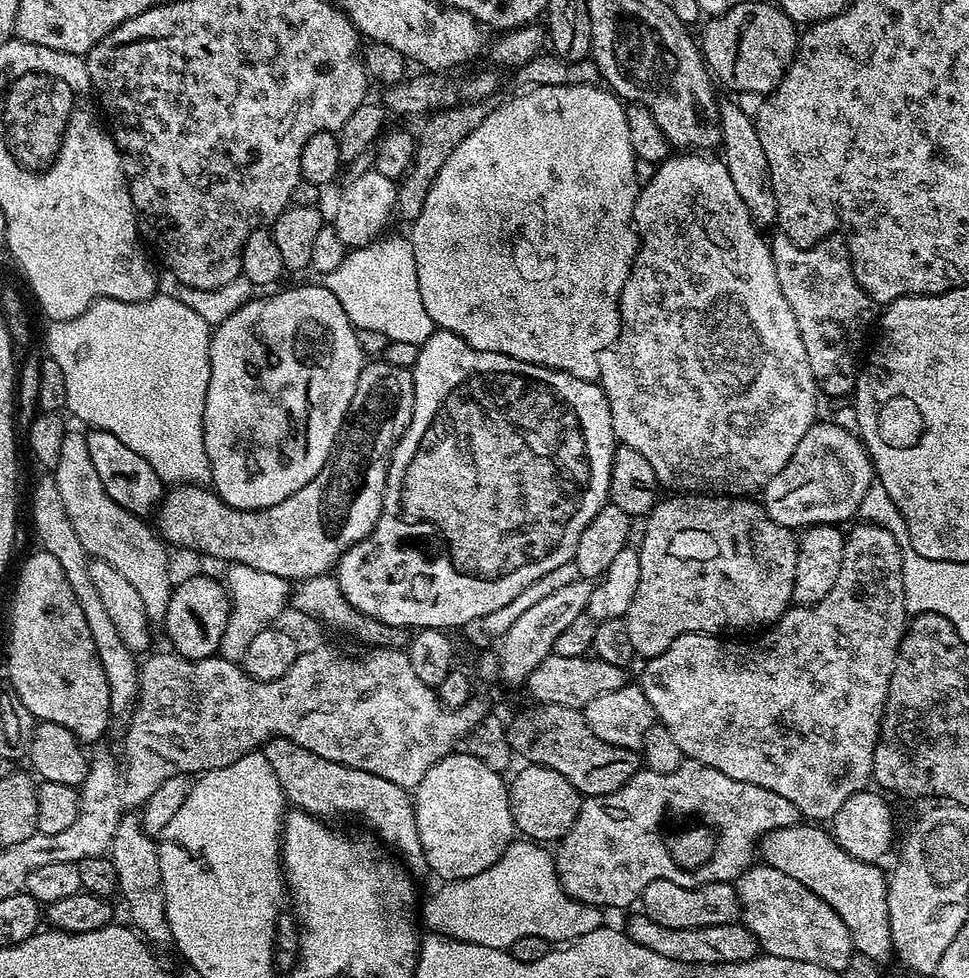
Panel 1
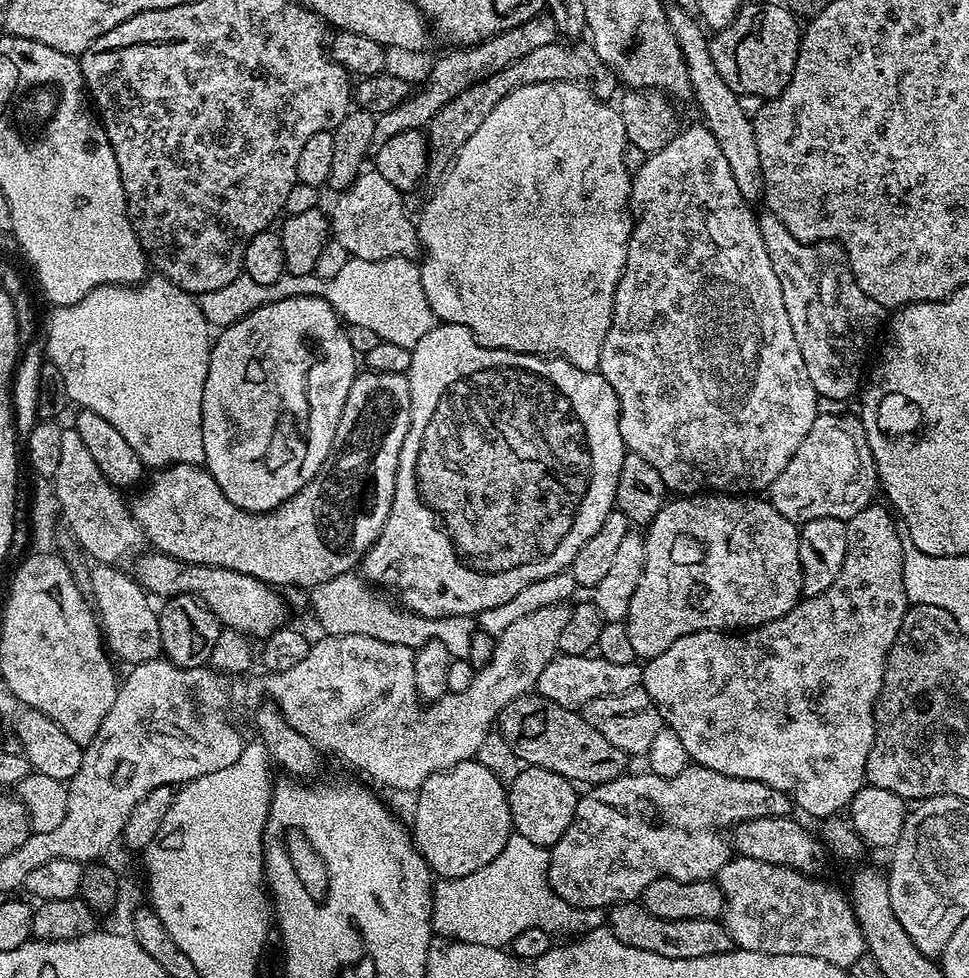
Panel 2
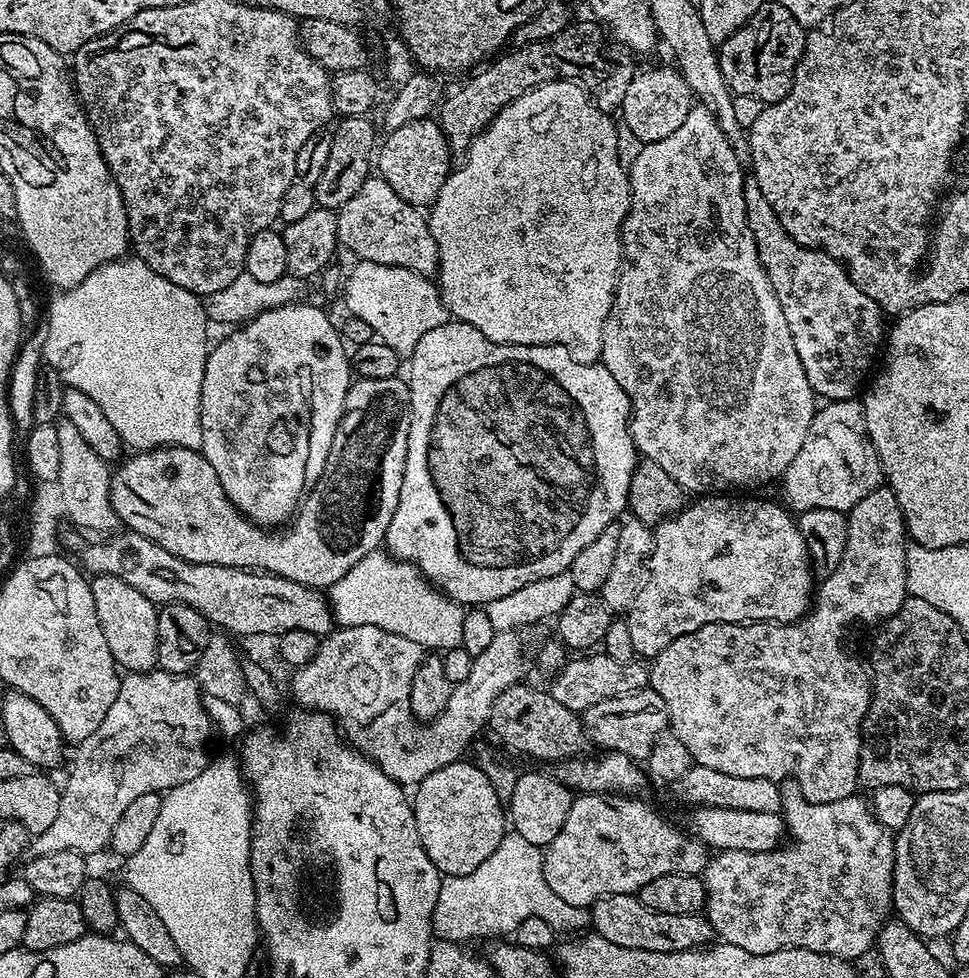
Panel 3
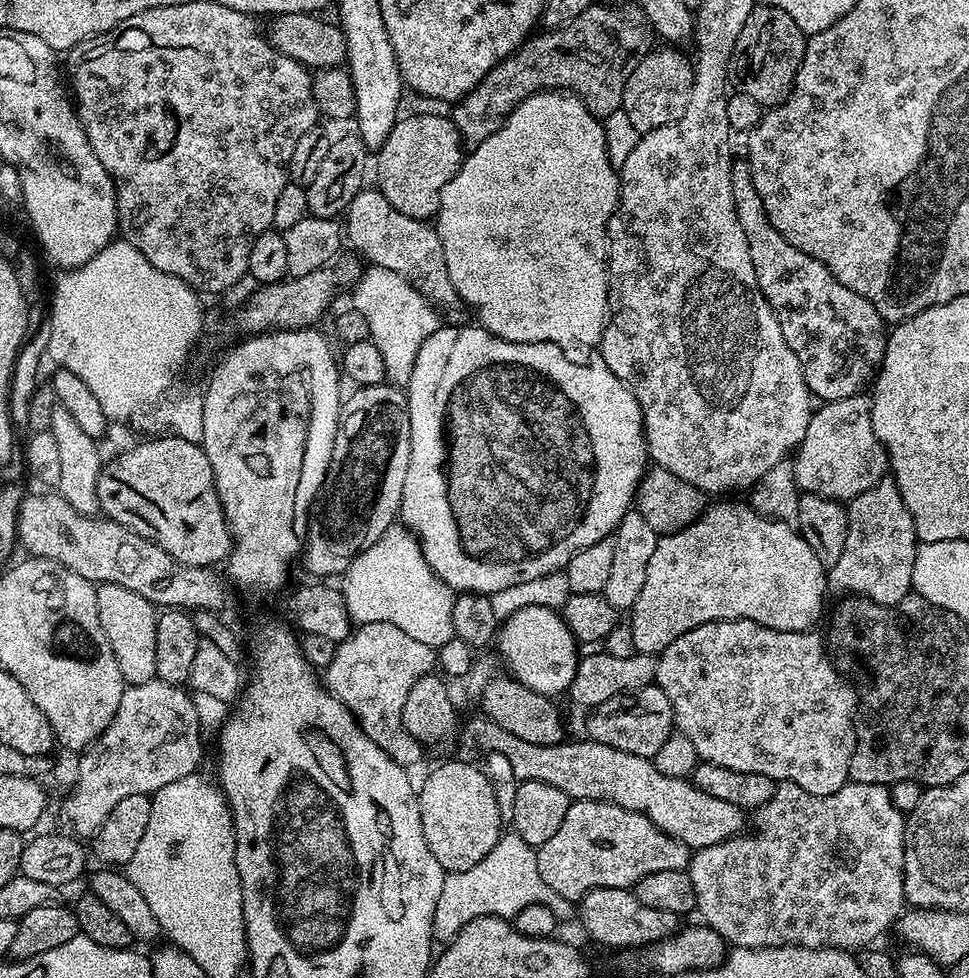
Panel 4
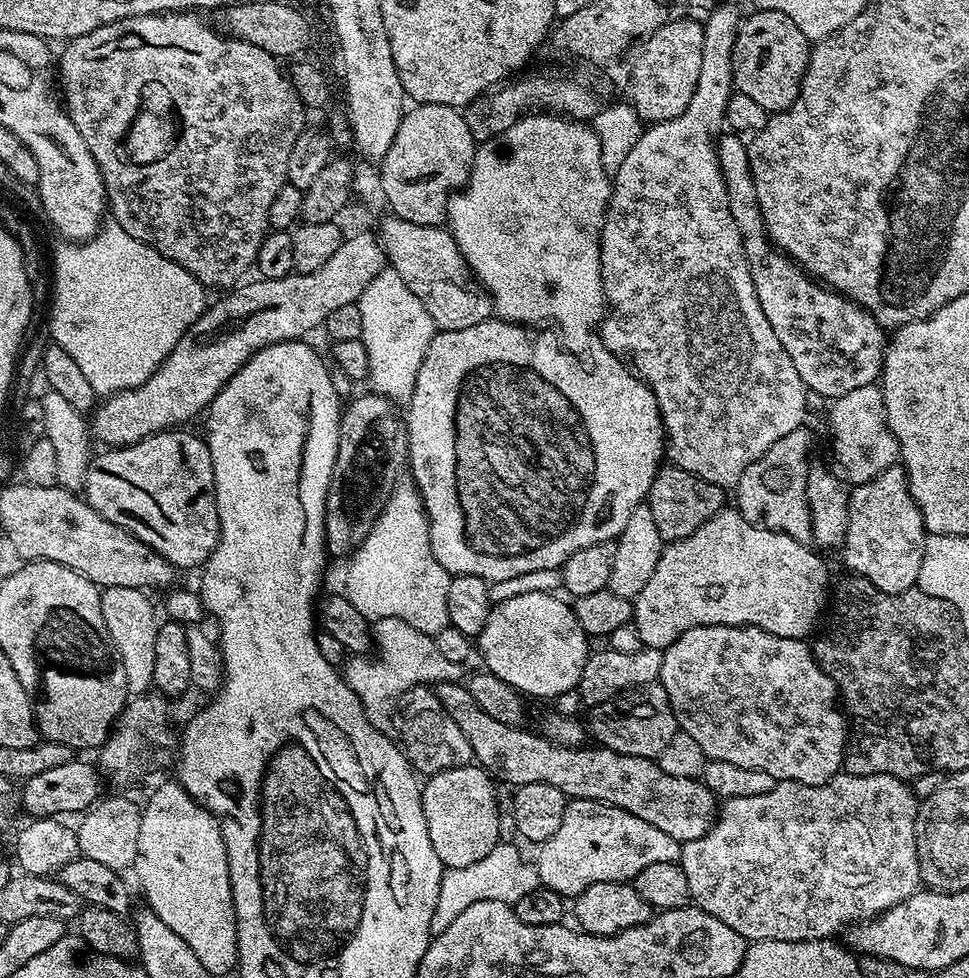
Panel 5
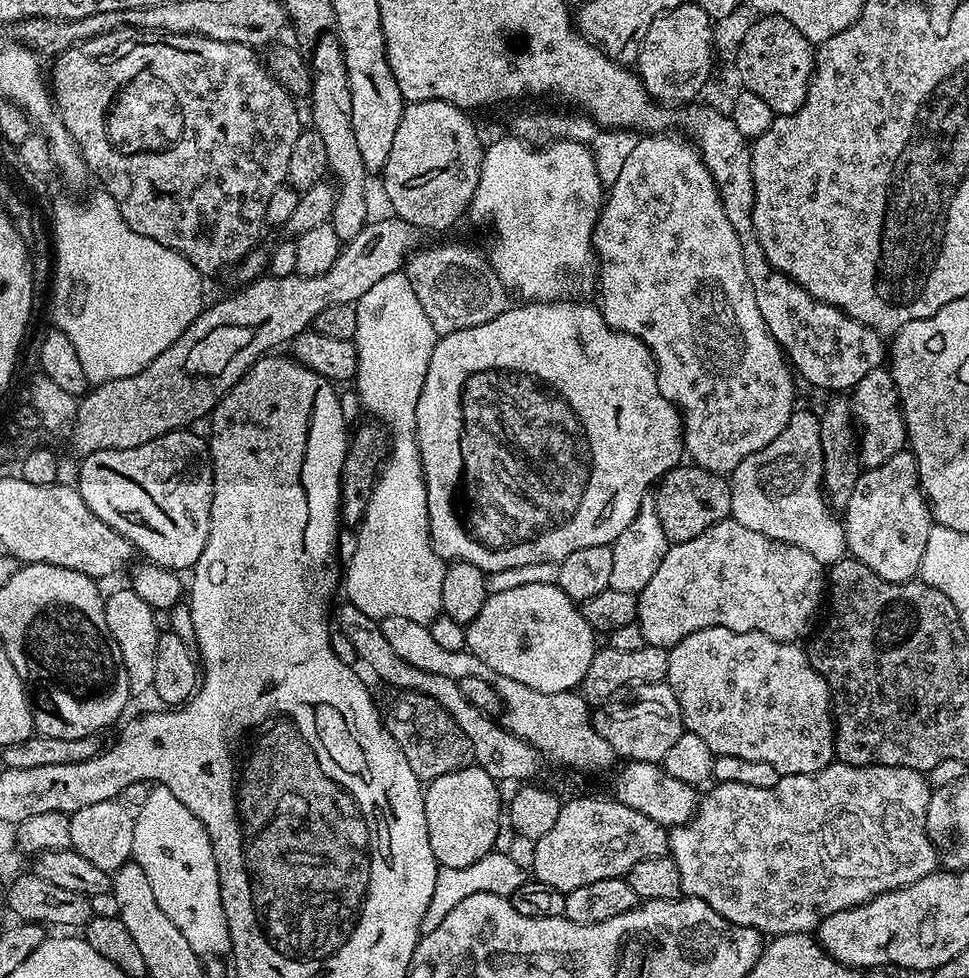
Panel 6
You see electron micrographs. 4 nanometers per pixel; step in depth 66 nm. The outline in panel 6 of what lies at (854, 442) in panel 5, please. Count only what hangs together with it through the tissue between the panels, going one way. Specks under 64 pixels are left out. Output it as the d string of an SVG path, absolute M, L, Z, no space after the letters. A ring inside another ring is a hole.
M881 366L870 370L870 373L856 384L850 399L860 429L858 456L865 467L881 465L886 459L905 449L907 428L903 409L900 407L896 383L893 382L892 373L887 367Z

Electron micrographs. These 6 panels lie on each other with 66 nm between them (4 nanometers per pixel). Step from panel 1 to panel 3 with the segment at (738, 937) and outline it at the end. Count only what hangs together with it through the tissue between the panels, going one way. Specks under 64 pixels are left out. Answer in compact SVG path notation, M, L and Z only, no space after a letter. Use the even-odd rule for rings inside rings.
M610 894L591 905L591 931L630 950L690 952L713 943L712 923L704 914L658 914L636 894Z

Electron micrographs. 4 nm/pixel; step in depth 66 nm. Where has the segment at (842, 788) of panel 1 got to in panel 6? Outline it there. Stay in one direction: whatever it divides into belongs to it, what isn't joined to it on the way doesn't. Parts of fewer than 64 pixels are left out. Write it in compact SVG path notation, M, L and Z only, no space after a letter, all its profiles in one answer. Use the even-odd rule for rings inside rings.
M903 450L881 465L865 467L861 471L854 482L854 490L850 490L848 507L843 509L842 523L844 542L851 559L870 566L876 576L886 578L886 582L906 582L919 573L922 553L926 551L926 538L930 538L934 521L924 489L920 487L918 466L911 451ZM725 628L698 630L694 634L682 638L682 642L678 642L668 649L668 678L666 683L670 686L670 690L674 690L674 698L678 698L678 706L682 710L685 729L698 734L698 738L702 738L702 742L706 742L706 746L710 746L713 757L729 756L730 758L750 758L750 762L767 762L768 765L774 766L774 770L778 770L781 776L797 776L798 774L809 776L833 763L834 721L831 710L832 694L828 690L827 679L819 676L812 669L812 663L808 661L807 651L800 647L799 643L775 640L761 632L735 632Z

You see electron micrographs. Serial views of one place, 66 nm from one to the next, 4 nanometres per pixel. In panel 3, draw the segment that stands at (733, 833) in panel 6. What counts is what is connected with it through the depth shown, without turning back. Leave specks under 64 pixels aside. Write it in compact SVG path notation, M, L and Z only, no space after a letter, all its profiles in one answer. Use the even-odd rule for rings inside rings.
M793 780L783 781L780 794L780 812L784 819L787 835L790 837L783 846L776 848L773 852L743 852L742 850L716 852L704 868L702 873L704 902L707 918L712 923L713 933L723 943L738 946L738 950L746 950L750 954L774 954L778 950L801 948L802 950L814 950L818 954L830 954L839 960L854 962L858 958L858 954L866 954L866 950L870 950L875 945L880 927L883 926L885 920L889 919L890 913L893 911L892 875L896 861L896 841L893 833L876 821L869 801L865 797L863 800L860 794L838 798L838 802L815 804L802 794L802 790Z

